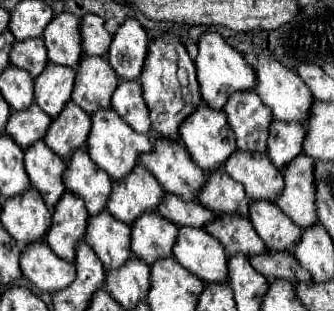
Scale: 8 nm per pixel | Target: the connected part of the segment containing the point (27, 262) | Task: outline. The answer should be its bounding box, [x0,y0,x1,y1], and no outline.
[21,242,75,294]

